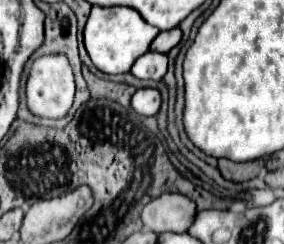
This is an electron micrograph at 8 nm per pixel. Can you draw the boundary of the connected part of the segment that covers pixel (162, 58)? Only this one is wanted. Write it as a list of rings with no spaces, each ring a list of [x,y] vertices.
[[[148,51],[132,65],[132,75],[136,75],[138,79],[160,81],[166,75],[166,67],[168,67],[168,57],[164,53]]]

